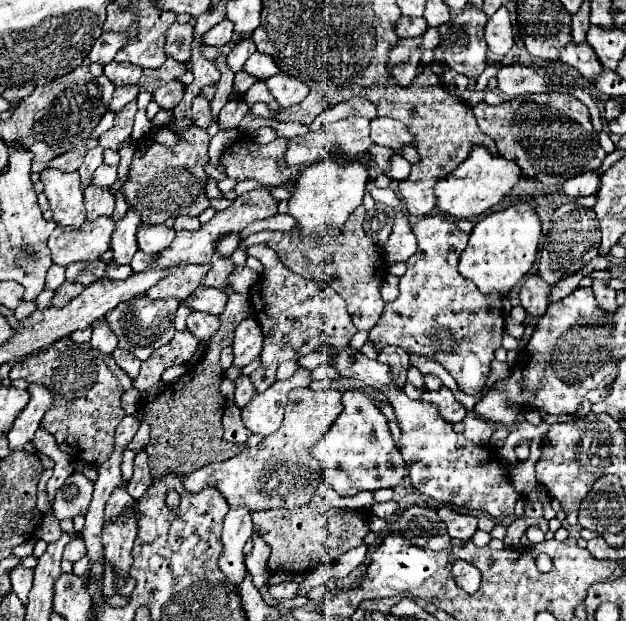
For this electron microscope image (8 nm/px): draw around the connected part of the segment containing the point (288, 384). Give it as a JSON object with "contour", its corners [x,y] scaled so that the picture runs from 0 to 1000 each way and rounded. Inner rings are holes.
{"contour":[[[478,591],[462,610],[439,614],[423,633],[407,636],[388,659],[385,675],[401,697],[433,700],[452,681],[452,662],[458,652],[458,633],[468,623],[494,623],[497,604],[490,594]]]}

